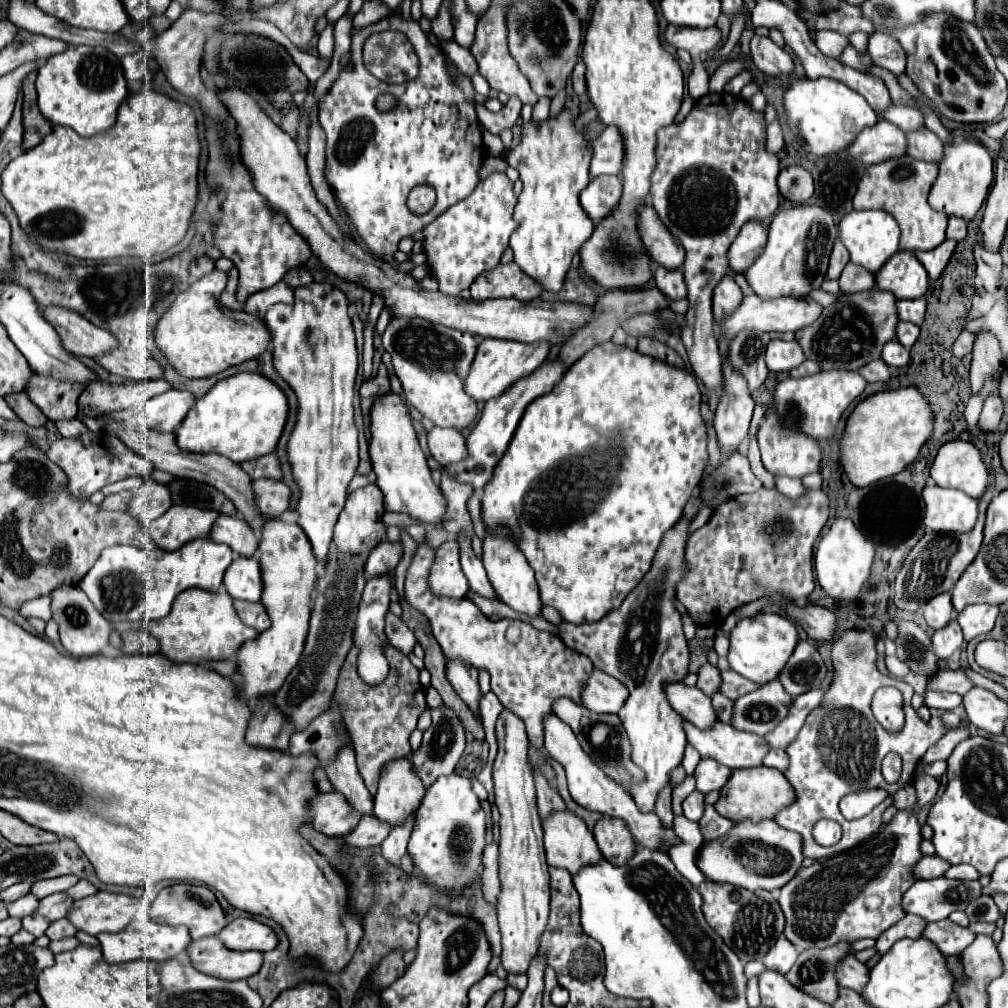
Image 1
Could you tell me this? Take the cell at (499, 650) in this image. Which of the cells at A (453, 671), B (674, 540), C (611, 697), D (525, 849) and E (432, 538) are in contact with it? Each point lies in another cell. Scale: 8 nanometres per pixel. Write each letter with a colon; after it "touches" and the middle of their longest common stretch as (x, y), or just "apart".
A: touches (465, 661)
B: touches (576, 651)
C: touches (583, 683)
D: touches (522, 722)
E: touches (429, 546)

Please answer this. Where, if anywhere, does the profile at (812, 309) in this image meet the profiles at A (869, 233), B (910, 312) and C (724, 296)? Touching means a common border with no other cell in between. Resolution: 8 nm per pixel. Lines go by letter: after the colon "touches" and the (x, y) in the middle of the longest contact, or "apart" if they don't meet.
A: apart
B: apart
C: touches (732, 311)

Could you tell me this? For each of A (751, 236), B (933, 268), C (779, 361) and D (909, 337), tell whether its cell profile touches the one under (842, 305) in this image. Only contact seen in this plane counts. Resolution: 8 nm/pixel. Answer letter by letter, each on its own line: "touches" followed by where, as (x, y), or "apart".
A: apart
B: apart
C: touches (800, 348)
D: touches (895, 328)

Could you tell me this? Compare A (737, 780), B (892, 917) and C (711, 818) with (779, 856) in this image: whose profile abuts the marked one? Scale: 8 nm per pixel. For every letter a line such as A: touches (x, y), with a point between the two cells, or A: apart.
A: touches (753, 820)
B: touches (788, 881)
C: touches (720, 835)

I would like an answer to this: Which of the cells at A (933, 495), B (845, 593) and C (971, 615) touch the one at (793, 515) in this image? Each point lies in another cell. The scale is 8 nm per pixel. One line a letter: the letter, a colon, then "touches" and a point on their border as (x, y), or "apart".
A: apart
B: touches (813, 552)
C: apart

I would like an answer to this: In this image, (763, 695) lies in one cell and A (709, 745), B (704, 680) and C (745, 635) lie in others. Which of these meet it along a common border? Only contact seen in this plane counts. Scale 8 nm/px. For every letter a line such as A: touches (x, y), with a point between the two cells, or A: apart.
A: touches (745, 731)
B: apart
C: touches (768, 682)

